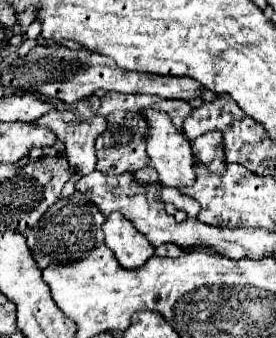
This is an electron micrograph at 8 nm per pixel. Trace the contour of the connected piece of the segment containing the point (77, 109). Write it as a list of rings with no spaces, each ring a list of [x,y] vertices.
[[[93,94],[93,96],[77,102],[75,106],[69,106],[63,112],[53,110],[53,112],[45,114],[41,120],[35,120],[35,124],[41,124],[41,126],[51,128],[53,132],[57,132],[57,136],[65,144],[67,160],[73,168],[77,168],[77,174],[89,174],[89,172],[95,170],[95,140],[101,132],[107,130],[107,120],[97,114],[99,104],[101,104],[101,100]]]

